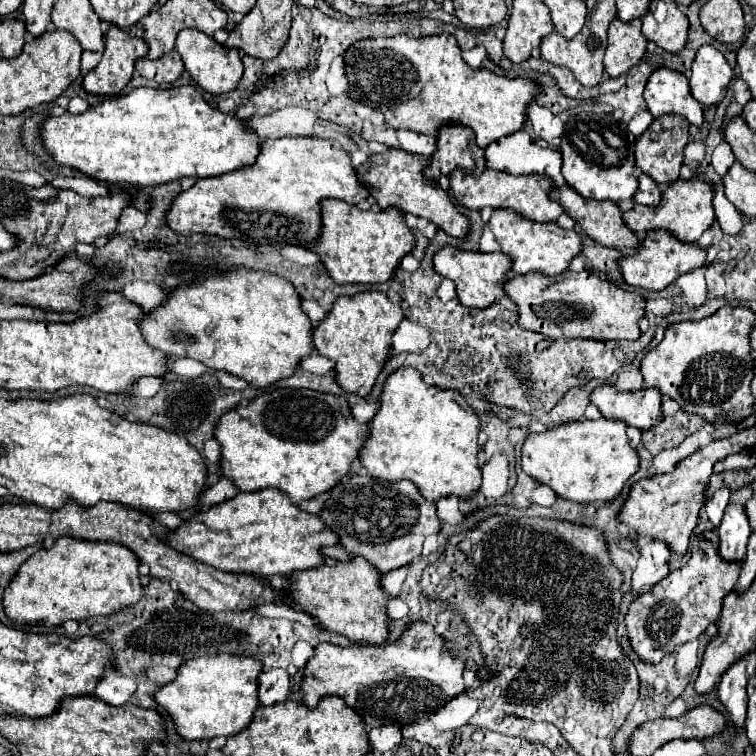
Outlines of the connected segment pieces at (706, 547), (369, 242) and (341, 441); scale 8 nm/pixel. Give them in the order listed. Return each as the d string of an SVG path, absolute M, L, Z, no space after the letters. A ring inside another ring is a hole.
M713 531L695 535L689 563L671 571L663 581L631 603L625 615L625 627L629 643L641 661L659 663L675 645L699 639L699 635L719 619L723 597L735 589L739 579L739 563L723 561L717 553L717 545L719 537Z
M325 199L321 201L321 239L309 249L321 257L321 263L333 275L335 283L385 283L413 247L415 237L399 209L361 211L349 203Z
M279 387L275 391L269 391L269 393L261 393L255 399L251 399L249 405L237 405L233 411L227 411L227 415L223 415L217 421L217 431L215 431L215 439L221 445L221 461L219 461L219 465L221 465L223 477L233 481L233 485L237 485L239 491L259 491L259 489L265 489L265 487L281 489L291 499L291 503L295 503L295 505L299 505L303 499L311 499L311 497L315 497L319 493L329 491L339 481L339 477L349 471L349 465L359 455L359 449L361 449L367 435L369 435L369 427L351 417L349 403L345 401L343 395L325 395L325 393L317 393L317 391L311 391L311 389L285 389L285 387Z

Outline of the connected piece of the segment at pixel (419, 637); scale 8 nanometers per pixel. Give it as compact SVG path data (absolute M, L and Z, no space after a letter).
M423 621L407 623L407 629L403 635L389 643L389 645L353 645L353 647L337 647L331 643L319 643L315 647L313 657L305 663L303 669L303 681L301 681L301 701L313 709L321 697L325 695L337 695L341 697L351 709L357 711L357 715L363 719L367 729L379 727L379 725L397 725L403 727L411 725L419 719L429 717L435 709L443 707L449 699L465 691L463 683L463 669L465 663L449 653L443 653L447 649L445 641L435 635L433 627Z

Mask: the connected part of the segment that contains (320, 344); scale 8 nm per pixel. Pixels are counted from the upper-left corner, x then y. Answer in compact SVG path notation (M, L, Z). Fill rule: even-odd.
M363 291L353 297L337 299L327 317L313 327L315 351L335 363L335 381L343 391L359 397L365 397L371 391L389 357L387 349L391 347L391 335L403 317L401 305L391 303L385 293Z

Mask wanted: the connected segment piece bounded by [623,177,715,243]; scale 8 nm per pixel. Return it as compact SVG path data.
M695 177L695 179L677 179L661 197L661 205L659 207L645 207L645 205L635 205L629 211L623 213L623 221L625 225L633 231L633 233L647 233L651 229L669 229L673 233L673 237L677 237L683 243L693 243L705 229L709 229L715 221L715 213L713 213L713 187L711 183Z

